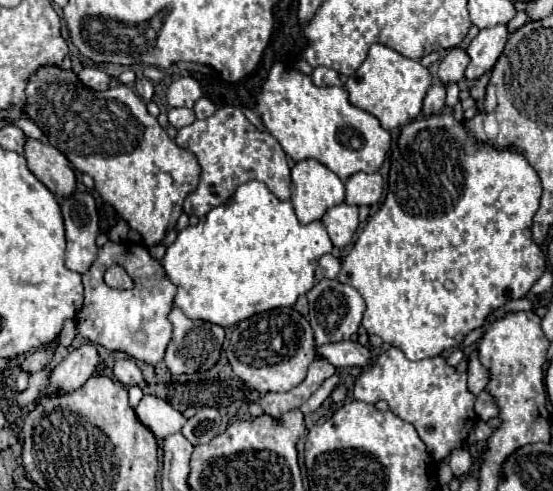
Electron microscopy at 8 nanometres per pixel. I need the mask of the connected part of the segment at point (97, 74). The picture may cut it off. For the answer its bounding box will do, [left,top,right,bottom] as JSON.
[78,66,112,90]

